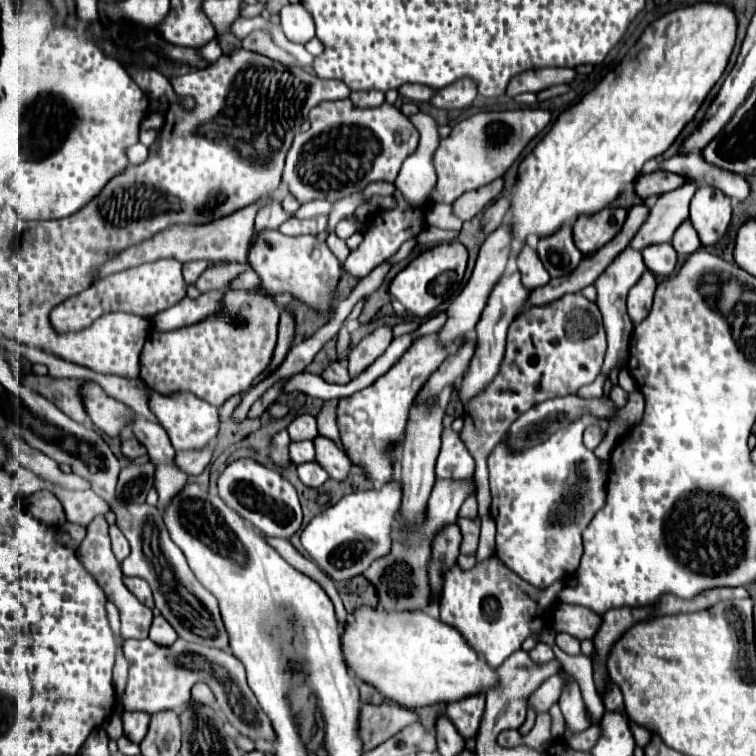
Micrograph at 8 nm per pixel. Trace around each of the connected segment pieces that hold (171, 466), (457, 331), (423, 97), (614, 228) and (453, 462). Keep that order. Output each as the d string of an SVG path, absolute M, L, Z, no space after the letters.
M135 419L133 433L145 445L149 461L155 465L155 489L159 495L157 509L165 511L165 505L169 505L169 501L185 487L187 475L177 469L175 449L161 425L149 423L145 419Z
M505 221L503 225L499 225L497 231L493 231L493 233L485 239L485 243L481 245L481 251L479 251L479 257L477 257L477 263L475 263L475 269L473 269L471 279L467 281L465 289L459 293L459 297L457 297L457 299L451 303L451 307L447 309L449 319L447 319L447 323L443 325L443 329L441 329L441 343L449 345L449 343L453 343L457 337L461 337L461 335L467 335L467 337L473 335L475 325L477 325L477 321L479 321L479 317L481 317L481 313L483 313L483 309L485 309L487 297L489 297L493 285L499 281L499 277L501 277L503 271L505 271L505 265L507 265L509 255L511 255L511 249L513 249L511 243L513 243L513 233L509 233L509 223L507 223L507 221Z
M407 83L399 89L401 97L409 99L409 101L415 101L415 103L427 103L431 101L431 97L437 93L435 89L429 89L425 85L413 85L413 83Z
M605 207L593 217L577 217L573 225L573 241L583 255L601 249L623 227L627 211L621 207Z
M453 429L443 431L441 453L437 459L437 477L441 479L467 479L475 471L475 461L465 449L459 433Z

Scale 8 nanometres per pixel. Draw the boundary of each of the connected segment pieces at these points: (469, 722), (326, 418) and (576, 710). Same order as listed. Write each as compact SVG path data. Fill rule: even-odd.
M467 697L465 701L453 701L453 705L447 705L445 713L457 725L459 733L469 739L475 737L479 731L483 709L485 697Z
M329 399L321 405L319 413L315 415L317 419L317 425L319 425L319 435L325 435L327 439L335 441L339 445L339 449L345 451L345 447L341 445L341 437L339 437L339 429L337 429L337 417L335 417L335 411L337 411L337 401L339 399Z
M573 679L565 681L565 691L561 693L561 711L563 711L563 717L569 725L569 729L575 733L583 731L591 725L587 715L585 715L585 705L581 699L579 685Z

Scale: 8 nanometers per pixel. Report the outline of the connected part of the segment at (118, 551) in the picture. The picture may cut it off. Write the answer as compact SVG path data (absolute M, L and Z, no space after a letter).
M117 525L109 527L109 535L111 535L111 547L113 547L117 561L123 561L129 555L129 543L127 543L125 535L119 531Z

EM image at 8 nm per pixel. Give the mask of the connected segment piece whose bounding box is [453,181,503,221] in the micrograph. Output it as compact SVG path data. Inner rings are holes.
M493 181L473 193L465 193L461 195L455 203L453 203L453 209L455 209L455 215L461 219L461 221L467 221L467 219L473 219L479 211L483 211L503 189L503 183L501 181Z

